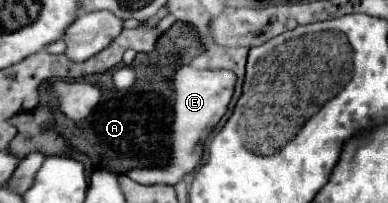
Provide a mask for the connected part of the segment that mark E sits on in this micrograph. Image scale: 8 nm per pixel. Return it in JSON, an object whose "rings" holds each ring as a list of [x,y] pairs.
{"rings":[[[182,65],[174,73],[174,123],[172,123],[172,157],[166,167],[150,169],[132,169],[128,177],[140,185],[176,185],[186,173],[194,171],[202,157],[202,145],[210,137],[212,129],[218,125],[222,115],[228,109],[228,103],[234,93],[236,75],[232,71],[196,71],[188,65]]]}

